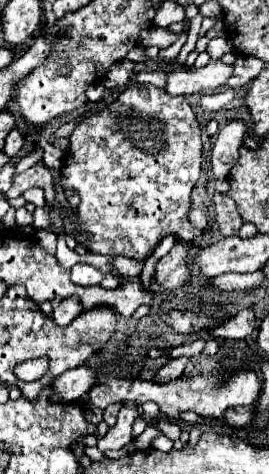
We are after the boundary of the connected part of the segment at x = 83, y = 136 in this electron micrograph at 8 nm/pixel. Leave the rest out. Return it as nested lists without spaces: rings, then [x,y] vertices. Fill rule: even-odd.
[[[131,84],[113,104],[79,124],[69,140],[71,148],[61,168],[61,186],[77,192],[81,198],[75,208],[77,222],[73,228],[77,242],[83,242],[97,254],[119,254],[143,262],[169,234],[175,240],[193,240],[203,234],[189,222],[191,190],[201,174],[203,144],[199,122],[185,96],[169,96],[153,84]]]

